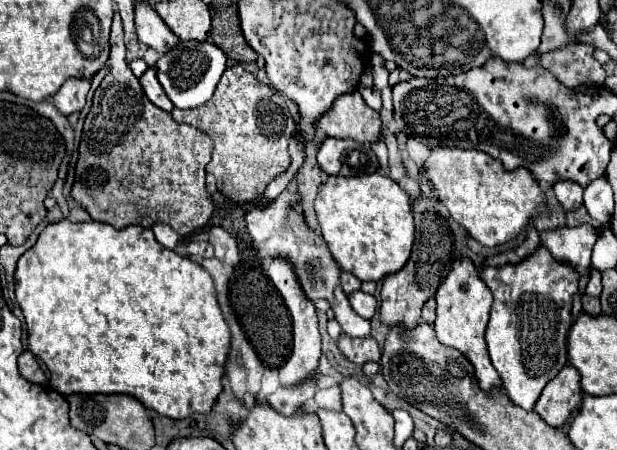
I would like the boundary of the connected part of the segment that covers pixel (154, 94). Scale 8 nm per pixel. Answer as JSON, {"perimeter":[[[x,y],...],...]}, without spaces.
{"perimeter":[[[147,68],[147,70],[143,72],[143,76],[139,78],[139,82],[141,82],[147,98],[149,98],[155,106],[159,106],[159,108],[165,110],[165,112],[171,112],[171,110],[173,110],[173,104],[169,102],[169,98],[165,98],[165,94],[161,94],[161,84],[157,82],[157,68]]]}

